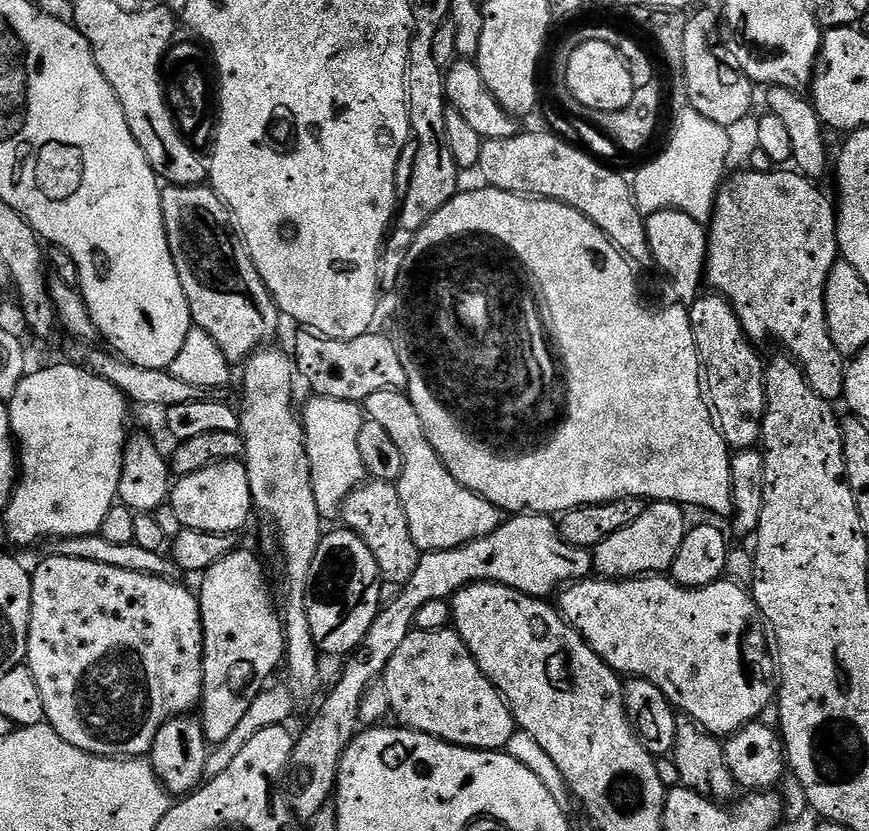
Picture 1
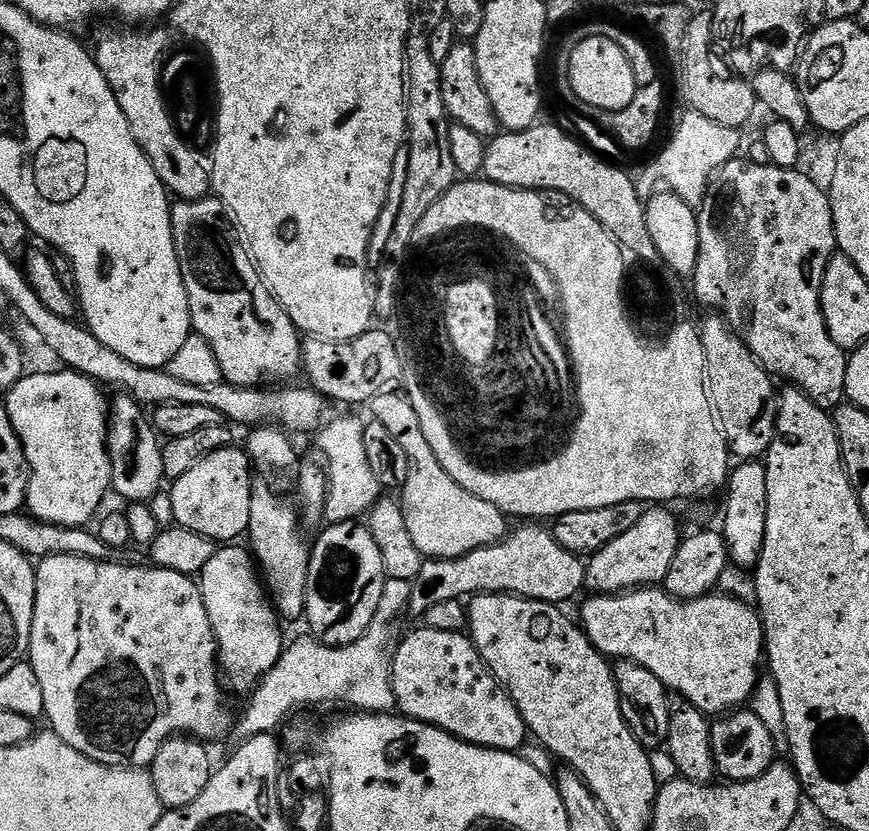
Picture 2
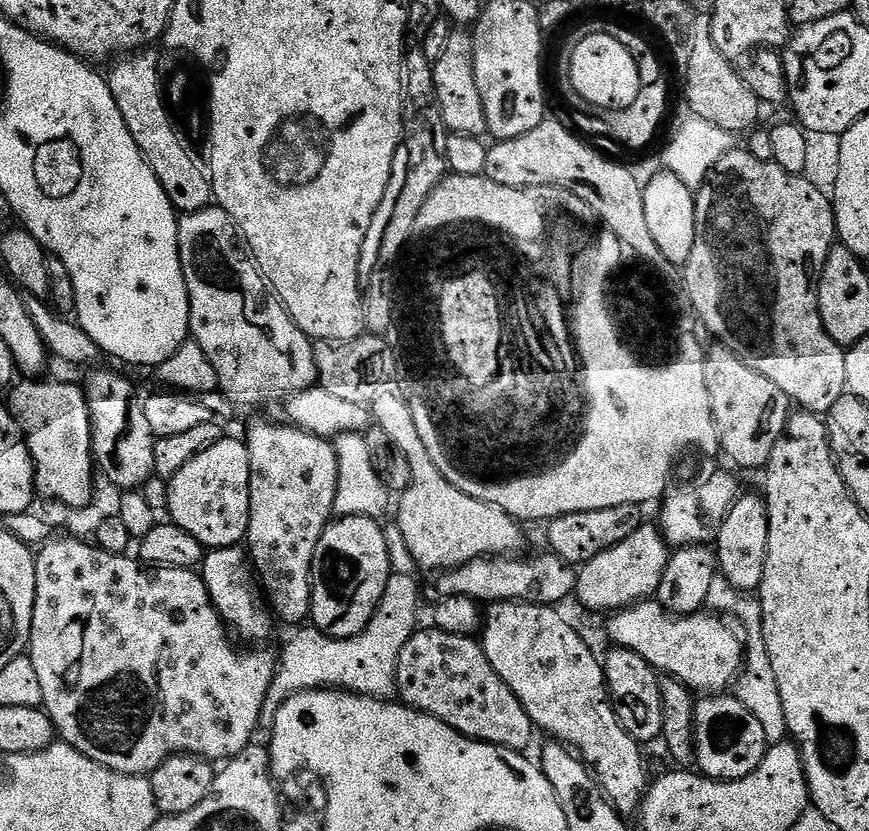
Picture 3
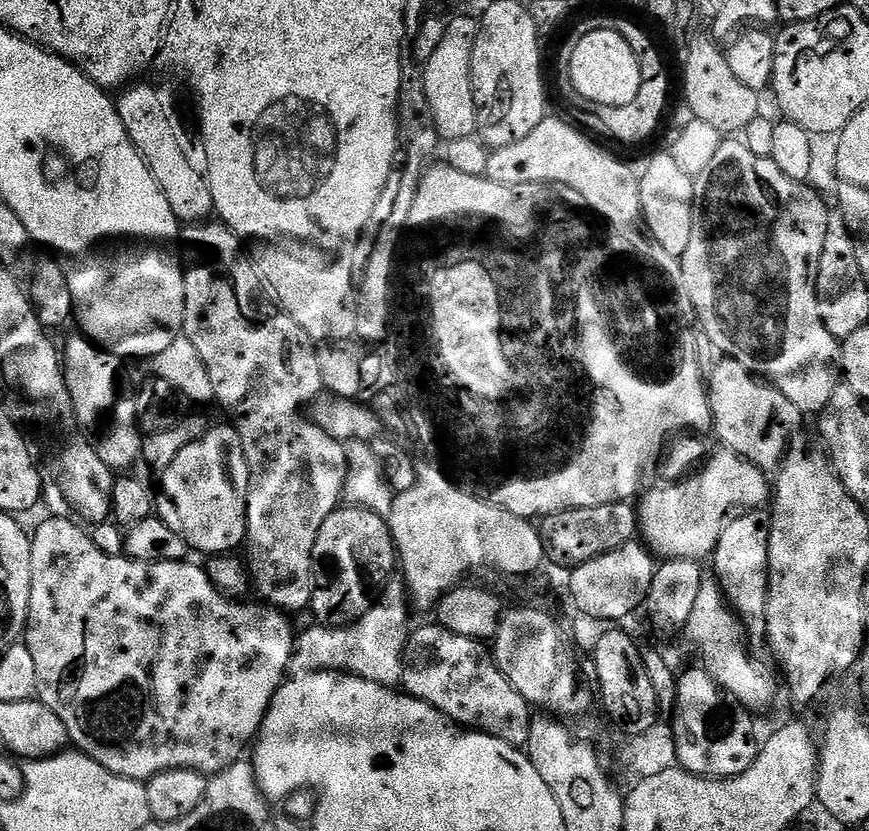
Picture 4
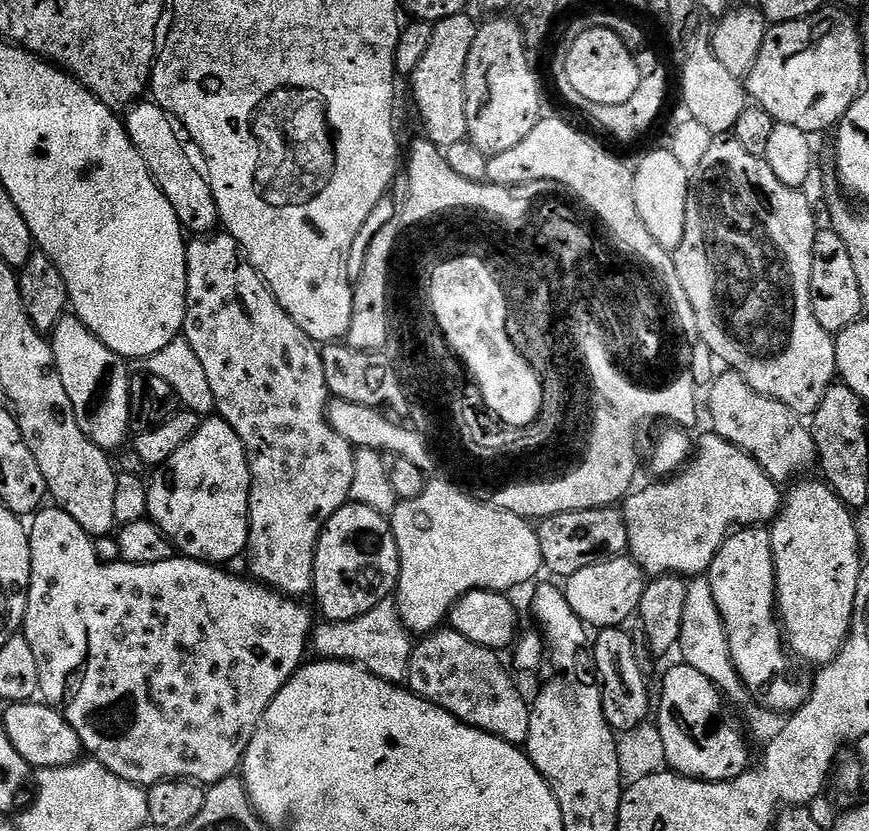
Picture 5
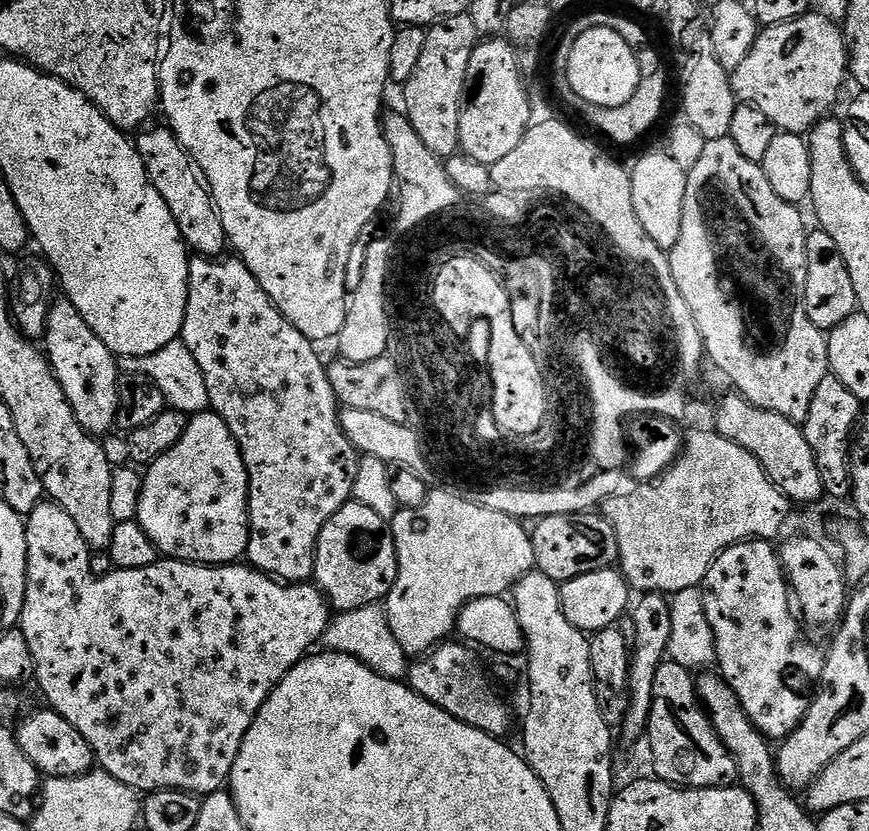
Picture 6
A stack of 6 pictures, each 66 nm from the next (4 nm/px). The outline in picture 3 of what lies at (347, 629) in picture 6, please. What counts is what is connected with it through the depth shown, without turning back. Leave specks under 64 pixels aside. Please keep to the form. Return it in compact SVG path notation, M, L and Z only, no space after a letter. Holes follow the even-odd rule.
M393 572L386 582L382 602L374 610L366 630L354 638L330 638L315 626L300 626L289 638L278 654L275 676L271 680L263 708L261 723L270 726L282 702L295 692L315 688L335 688L345 692L356 692L359 696L373 696L375 700L392 700L397 695L396 667L402 654L402 646L418 631L416 615L422 605L422 584L413 574Z

